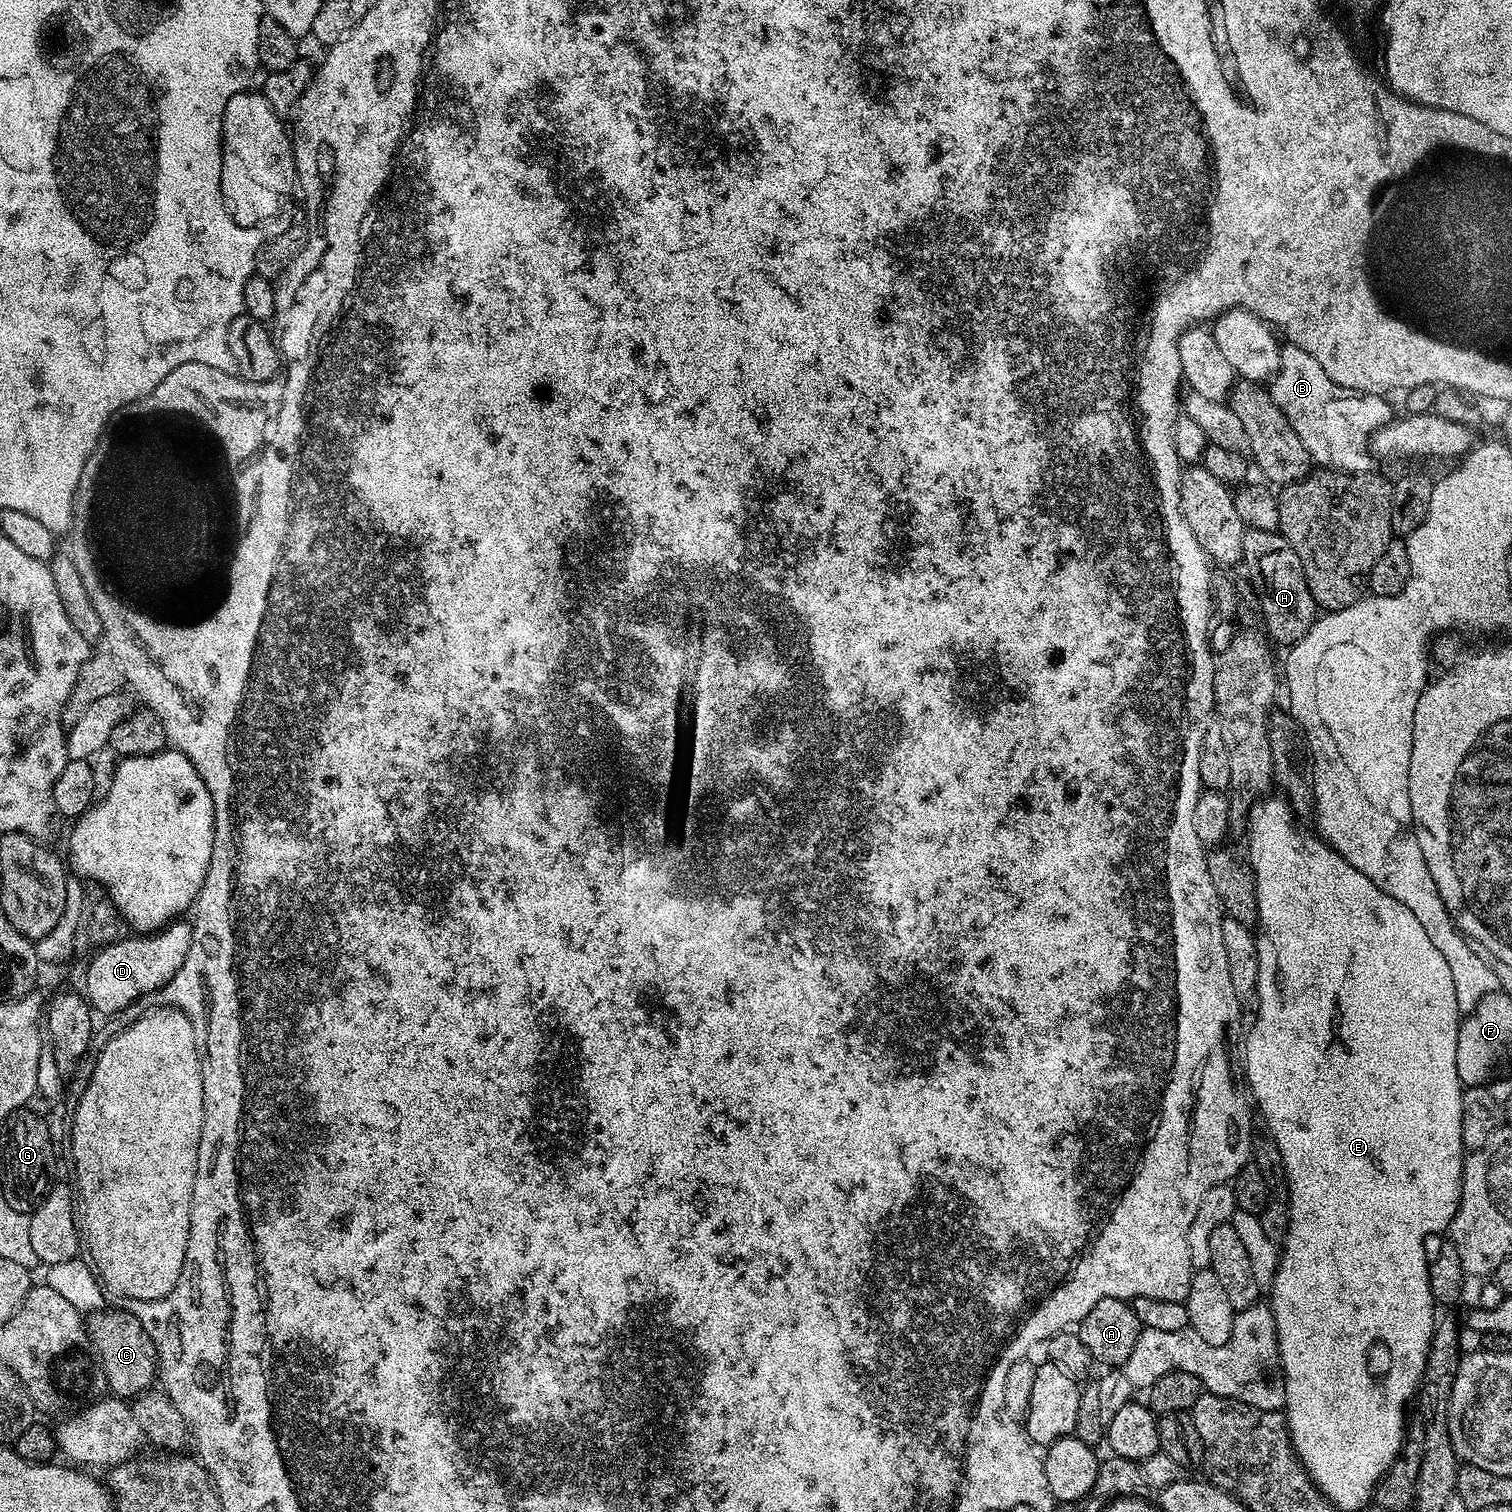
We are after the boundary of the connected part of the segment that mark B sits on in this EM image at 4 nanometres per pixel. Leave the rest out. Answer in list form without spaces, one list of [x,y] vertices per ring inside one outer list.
[[[1285,343],[1280,349],[1280,368],[1270,381],[1270,391],[1274,406],[1286,414],[1294,434],[1302,438],[1302,446],[1312,456],[1313,461],[1321,469],[1337,472],[1366,472],[1373,467],[1374,456],[1370,451],[1370,441],[1378,429],[1393,419],[1392,408],[1383,395],[1375,396],[1369,392],[1355,392],[1349,388],[1338,386],[1306,350],[1296,344]]]

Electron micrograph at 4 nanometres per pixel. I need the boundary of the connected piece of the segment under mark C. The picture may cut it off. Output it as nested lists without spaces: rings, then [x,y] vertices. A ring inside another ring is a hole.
[[[105,1306],[87,1317],[88,1341],[98,1361],[102,1380],[112,1387],[111,1395],[116,1398],[135,1398],[153,1387],[158,1376],[158,1361],[154,1342],[142,1330],[138,1318],[123,1307]]]

